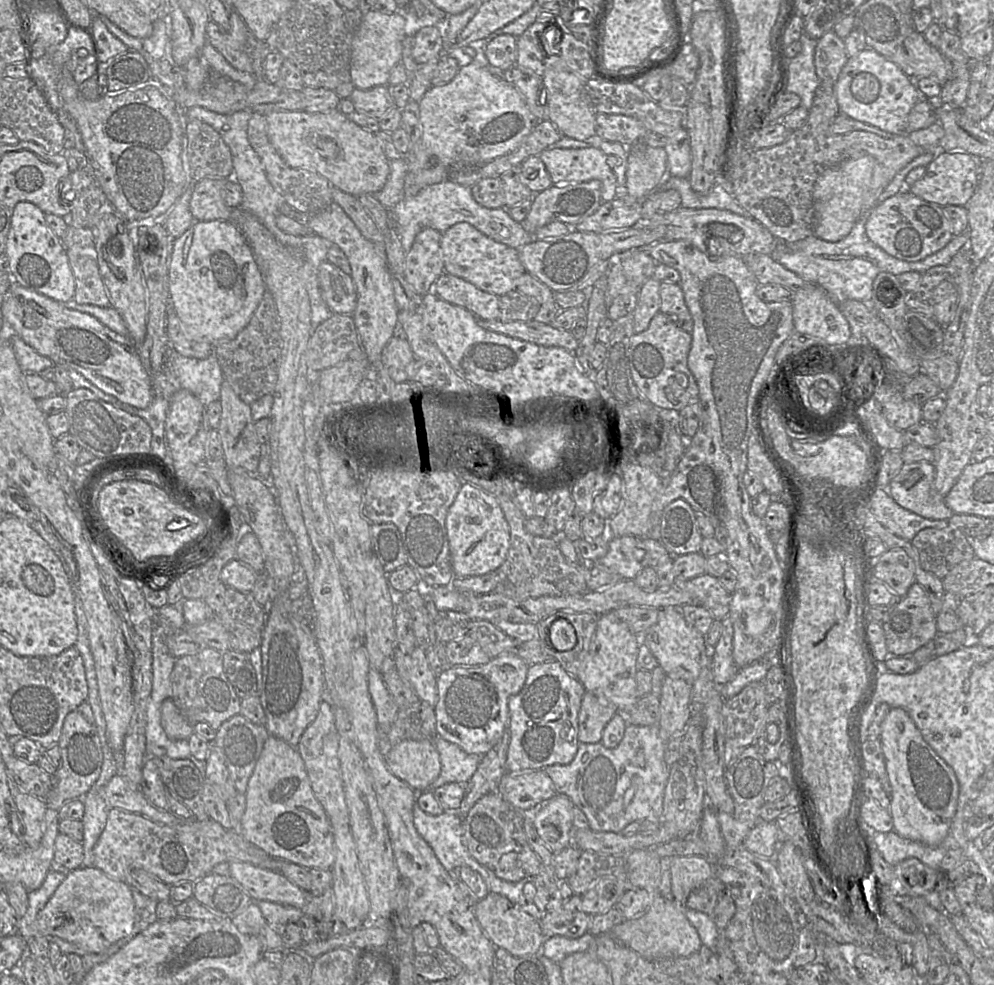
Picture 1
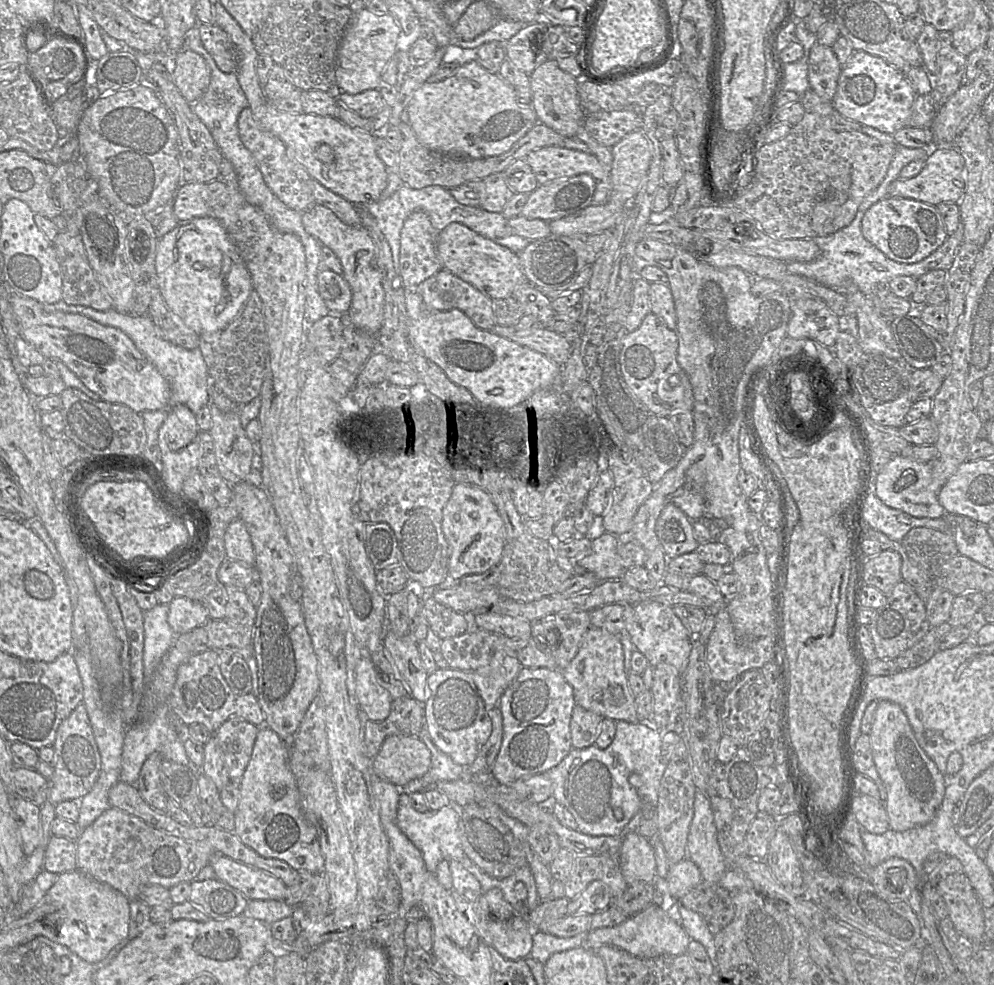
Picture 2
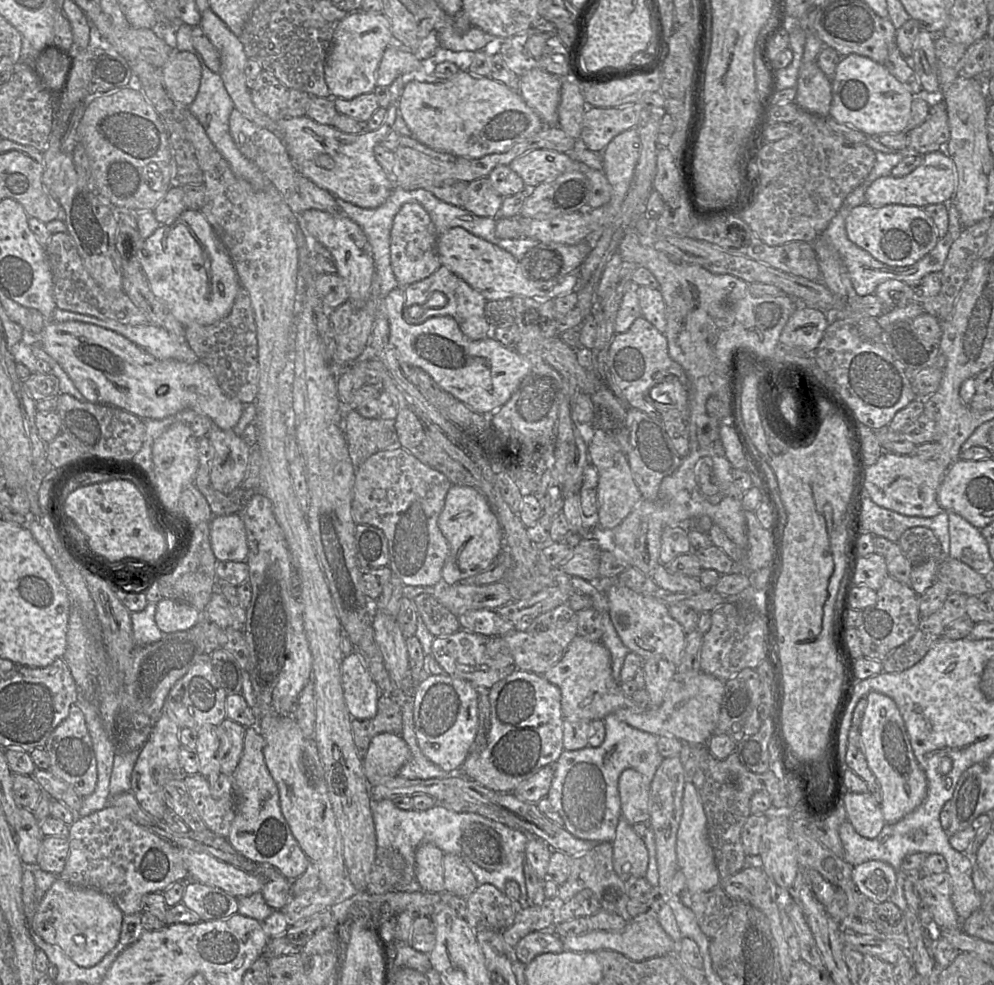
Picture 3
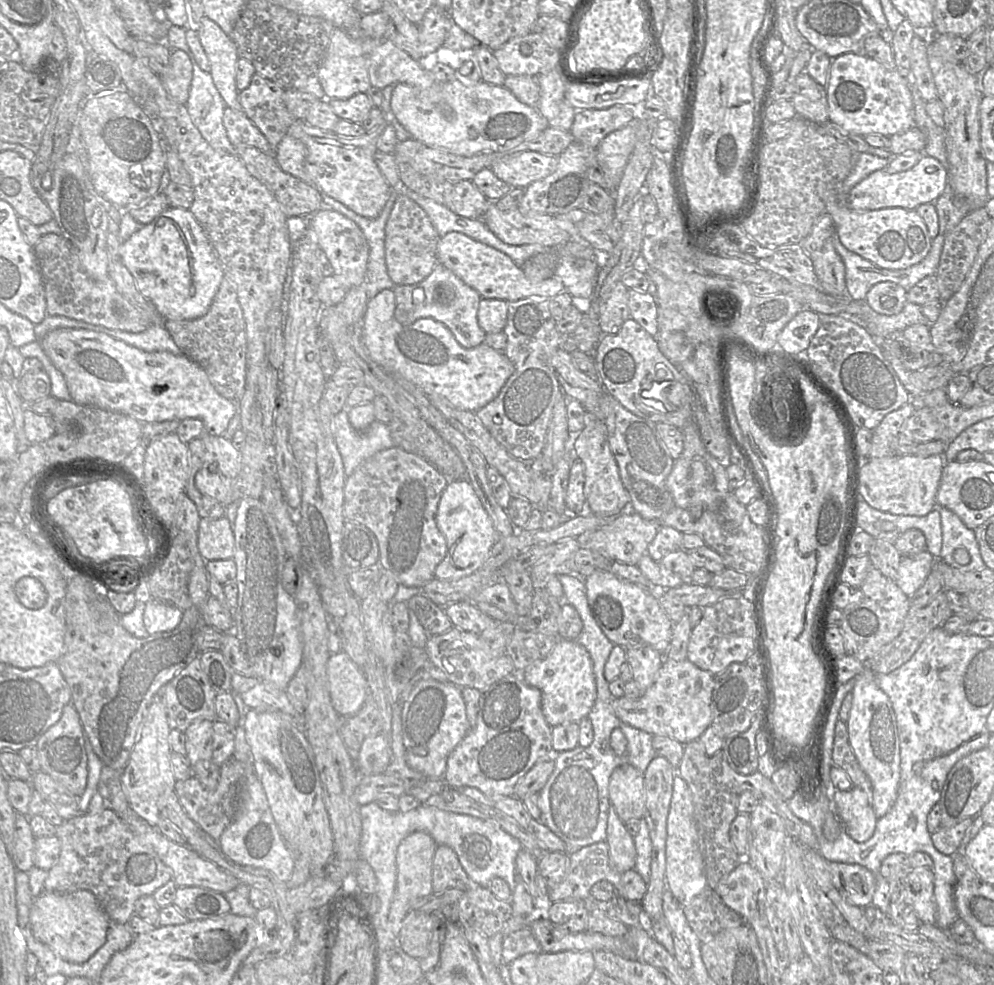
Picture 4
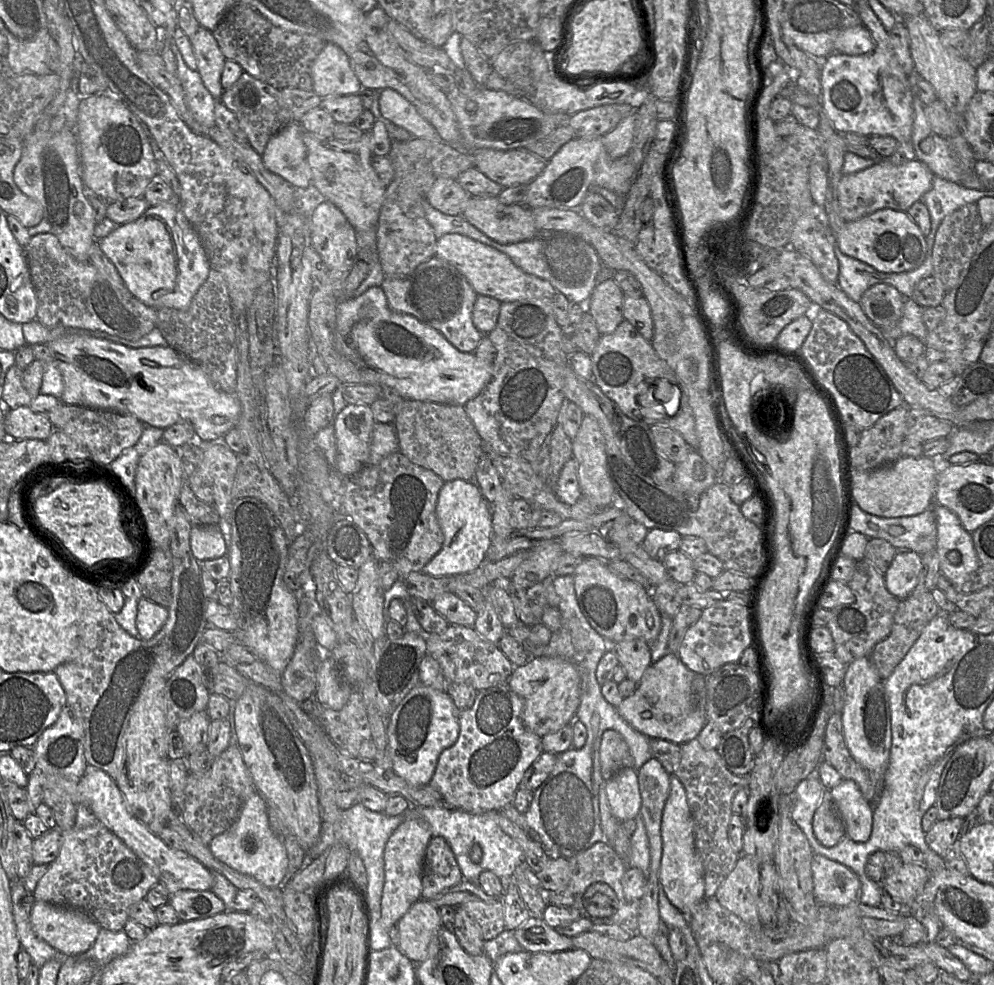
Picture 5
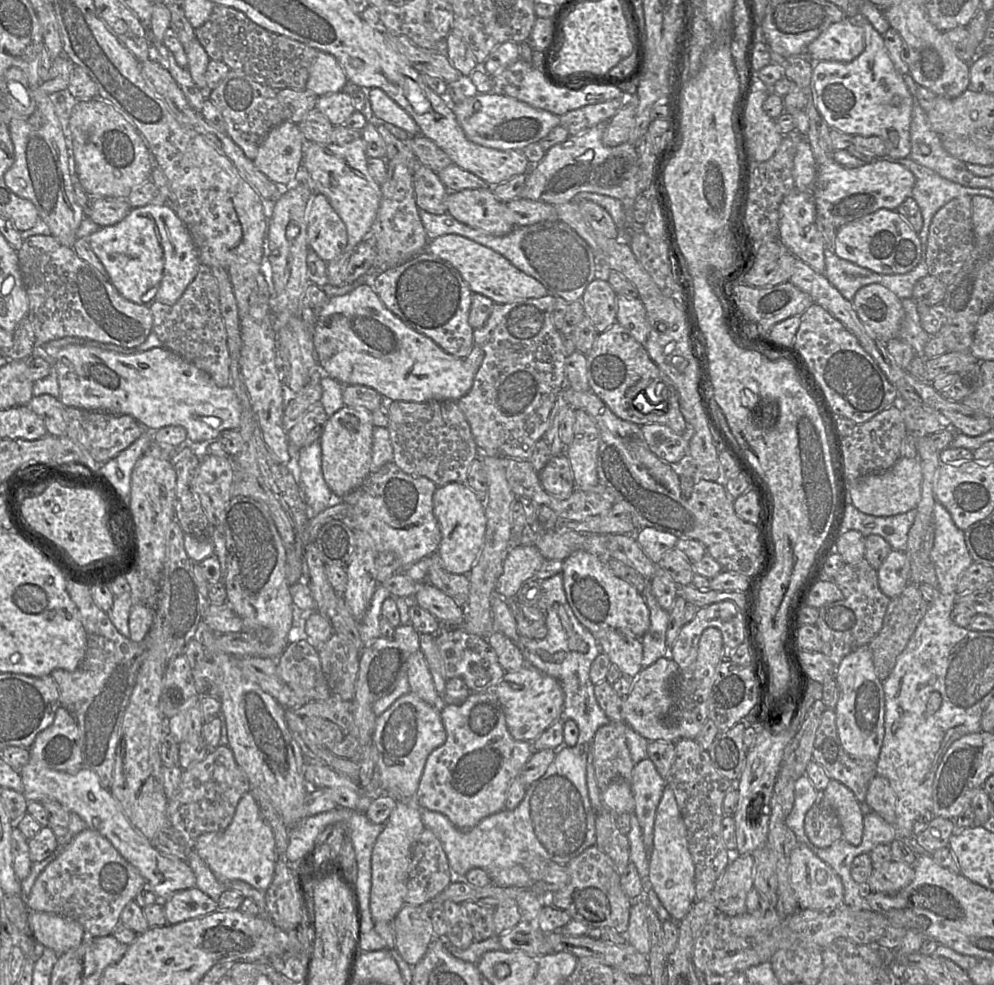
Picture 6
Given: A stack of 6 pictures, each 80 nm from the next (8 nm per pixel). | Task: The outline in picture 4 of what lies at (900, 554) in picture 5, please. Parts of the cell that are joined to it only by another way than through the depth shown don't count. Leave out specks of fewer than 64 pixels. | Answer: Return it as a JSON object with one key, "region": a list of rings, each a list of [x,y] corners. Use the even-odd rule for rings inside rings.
{"region":[[[927,551],[902,557],[894,582],[910,598],[924,584],[936,560]]]}

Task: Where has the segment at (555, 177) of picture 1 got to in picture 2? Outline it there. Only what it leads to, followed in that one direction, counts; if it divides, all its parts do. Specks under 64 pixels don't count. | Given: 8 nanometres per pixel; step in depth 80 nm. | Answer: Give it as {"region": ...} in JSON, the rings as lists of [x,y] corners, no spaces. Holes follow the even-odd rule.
{"region":[[[548,146],[530,152],[525,160],[540,185],[580,174],[589,174],[596,183],[592,205],[602,205],[609,201],[612,191],[610,173],[592,153]]]}

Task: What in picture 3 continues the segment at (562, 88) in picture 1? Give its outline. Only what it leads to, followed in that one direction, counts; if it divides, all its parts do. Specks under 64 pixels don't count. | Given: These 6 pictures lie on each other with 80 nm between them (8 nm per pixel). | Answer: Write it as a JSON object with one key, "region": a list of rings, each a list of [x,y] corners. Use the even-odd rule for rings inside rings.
{"region":[[[535,68],[520,76],[519,94],[542,119],[545,126],[558,126],[562,78]]]}

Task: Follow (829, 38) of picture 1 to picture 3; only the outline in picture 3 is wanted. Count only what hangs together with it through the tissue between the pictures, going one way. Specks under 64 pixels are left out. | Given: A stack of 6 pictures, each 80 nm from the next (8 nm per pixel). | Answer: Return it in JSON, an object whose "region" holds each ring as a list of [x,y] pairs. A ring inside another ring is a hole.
{"region":[[[816,62],[803,63],[797,78],[795,103],[801,110],[821,118],[829,116],[832,83]]]}

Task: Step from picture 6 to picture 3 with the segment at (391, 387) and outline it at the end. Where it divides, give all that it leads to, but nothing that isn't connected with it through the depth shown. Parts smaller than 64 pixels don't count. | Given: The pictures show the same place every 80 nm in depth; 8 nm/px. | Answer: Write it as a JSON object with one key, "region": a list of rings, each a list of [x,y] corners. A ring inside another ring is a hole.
{"region":[[[403,288],[391,290],[383,299],[389,323],[389,342],[398,359],[424,370],[444,391],[480,414],[492,414],[502,407],[530,372],[530,361],[515,349],[488,337],[469,340],[451,316],[428,318],[421,324],[409,324],[403,317]]]}

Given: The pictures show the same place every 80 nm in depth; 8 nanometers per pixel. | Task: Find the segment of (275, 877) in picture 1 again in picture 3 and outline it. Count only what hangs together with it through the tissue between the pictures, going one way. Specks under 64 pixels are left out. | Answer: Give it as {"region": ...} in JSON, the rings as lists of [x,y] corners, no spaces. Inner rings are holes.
{"region":[[[180,849],[188,871],[187,881],[217,887],[235,897],[261,892],[265,879],[218,860],[204,852]]]}

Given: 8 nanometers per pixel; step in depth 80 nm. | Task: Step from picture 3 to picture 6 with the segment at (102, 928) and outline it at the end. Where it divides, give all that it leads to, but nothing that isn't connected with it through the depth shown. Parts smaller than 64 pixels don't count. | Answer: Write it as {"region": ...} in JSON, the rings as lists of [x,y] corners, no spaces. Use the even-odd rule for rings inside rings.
{"region":[[[29,912],[29,925],[35,939],[57,955],[78,947],[88,938],[80,923],[52,913]]]}

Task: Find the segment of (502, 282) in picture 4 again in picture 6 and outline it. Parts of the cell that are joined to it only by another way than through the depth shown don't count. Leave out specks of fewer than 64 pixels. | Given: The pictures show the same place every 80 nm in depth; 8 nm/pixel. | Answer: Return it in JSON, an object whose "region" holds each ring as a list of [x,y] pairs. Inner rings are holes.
{"region":[[[447,234],[437,237],[429,241],[424,252],[429,252],[450,263],[458,270],[472,293],[486,296],[495,304],[510,304],[549,295],[539,281],[520,271],[504,256],[464,236]]]}

